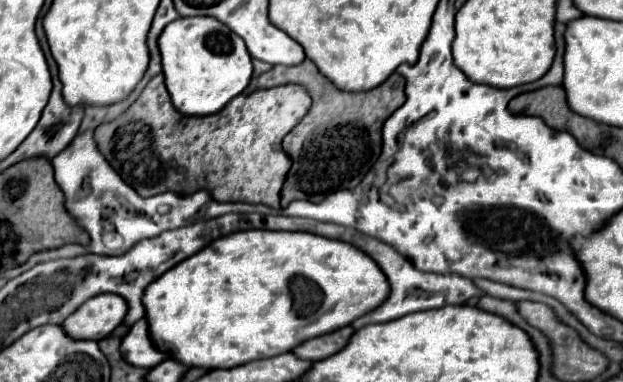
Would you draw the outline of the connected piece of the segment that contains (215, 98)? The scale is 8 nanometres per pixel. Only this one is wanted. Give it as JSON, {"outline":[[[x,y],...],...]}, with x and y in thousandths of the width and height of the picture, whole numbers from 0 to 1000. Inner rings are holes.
{"outline":[[[339,42],[284,47],[255,94],[255,131],[274,267],[297,304],[335,304],[355,293],[371,257],[396,230],[406,194],[403,141],[393,110]]]}

